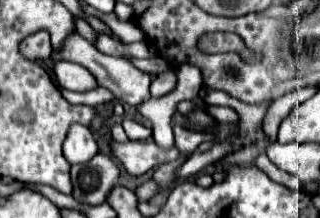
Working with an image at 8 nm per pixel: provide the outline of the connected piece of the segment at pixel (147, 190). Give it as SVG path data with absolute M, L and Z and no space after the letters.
M148 180L148 182L144 182L140 188L136 188L136 194L138 194L138 198L142 198L142 202L144 202L144 200L150 200L152 196L156 196L158 190L160 190L160 184L154 182L154 180Z

